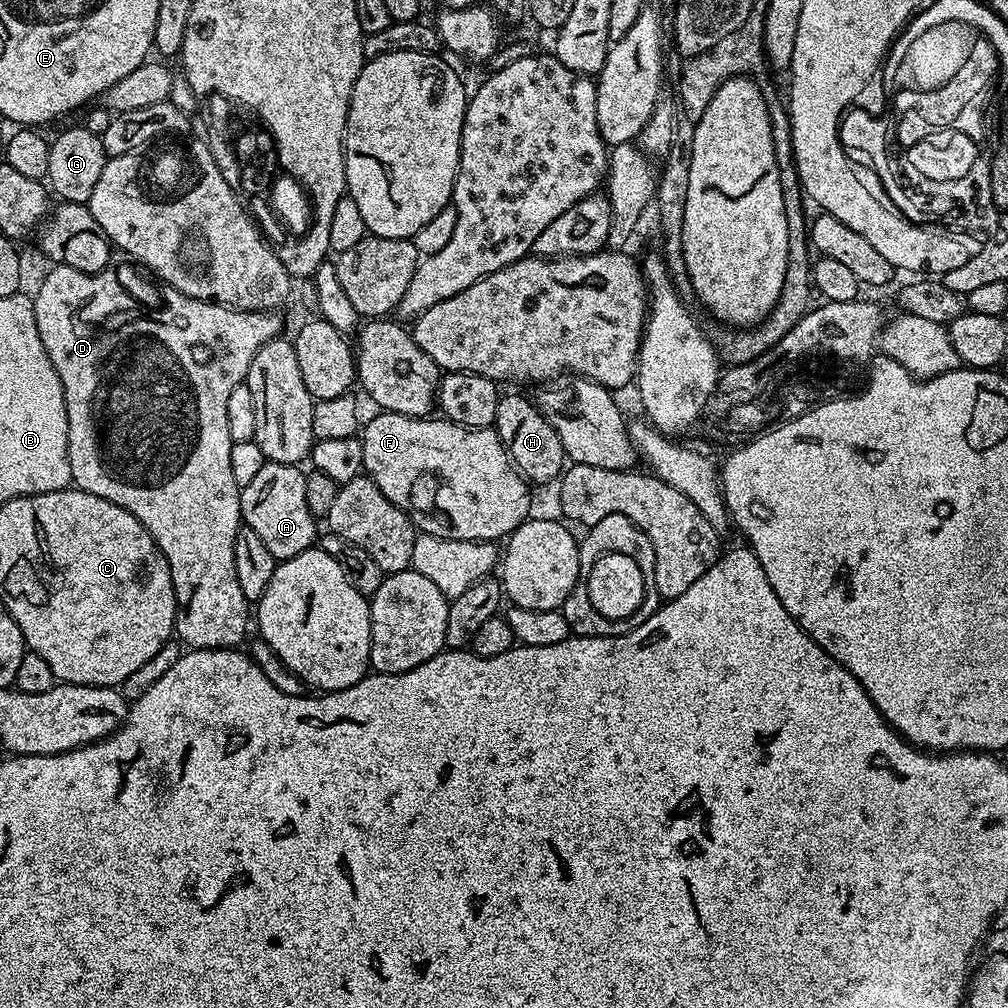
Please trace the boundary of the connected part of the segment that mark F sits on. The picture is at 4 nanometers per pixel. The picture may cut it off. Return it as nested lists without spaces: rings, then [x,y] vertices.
[[[383,410],[375,413],[377,416],[372,421],[365,423],[362,428],[360,441],[362,442],[362,462],[364,463],[364,472],[382,490],[394,506],[398,506],[412,519],[412,525],[416,527],[417,533],[425,536],[437,536],[438,538],[450,538],[451,540],[486,540],[489,542],[500,542],[512,535],[515,528],[529,519],[530,512],[528,507],[532,504],[532,496],[528,493],[530,484],[522,475],[519,468],[513,464],[512,459],[508,456],[508,451],[504,449],[504,444],[500,440],[495,427],[490,428],[467,428],[461,424],[456,424],[453,420],[443,418],[421,418],[418,416],[403,416]]]

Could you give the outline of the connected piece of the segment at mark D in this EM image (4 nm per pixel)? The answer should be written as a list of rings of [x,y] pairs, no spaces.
[[[57,264],[49,267],[49,272],[45,274],[44,281],[40,284],[40,289],[34,292],[32,305],[34,306],[34,318],[38,322],[38,334],[42,338],[42,346],[46,346],[46,354],[50,358],[50,362],[54,366],[54,370],[58,374],[58,378],[62,382],[62,390],[66,398],[66,418],[68,419],[68,457],[70,458],[70,474],[72,475],[72,484],[81,488],[84,492],[90,494],[98,494],[98,498],[106,498],[110,502],[114,502],[118,506],[122,506],[122,510],[130,510],[130,514],[134,514],[134,518],[138,518],[138,522],[142,522],[142,526],[146,526],[146,530],[154,538],[154,542],[158,546],[158,550],[162,550],[162,554],[168,560],[170,566],[170,578],[172,585],[176,591],[176,627],[175,635],[179,637],[189,649],[194,648],[236,648],[244,640],[244,635],[248,632],[248,620],[250,624],[250,601],[244,597],[242,590],[238,590],[238,574],[234,574],[234,538],[238,534],[238,530],[242,527],[240,519],[240,487],[234,482],[234,473],[230,470],[230,450],[233,443],[230,438],[230,426],[226,423],[226,405],[230,398],[230,394],[234,390],[234,386],[245,383],[250,370],[250,362],[254,362],[254,354],[258,354],[258,350],[262,350],[262,346],[266,346],[266,342],[277,339],[281,335],[280,332],[280,312],[269,310],[266,312],[244,312],[240,308],[230,308],[227,304],[216,304],[213,300],[190,300],[187,298],[168,300],[164,304],[165,312],[160,308],[143,308],[130,293],[124,289],[124,284],[118,277],[112,273],[112,270],[103,272],[95,272],[88,274],[82,270],[74,270],[68,264]]]

